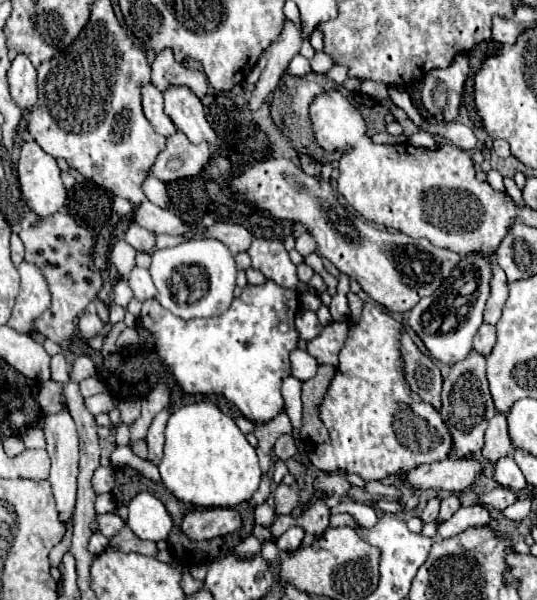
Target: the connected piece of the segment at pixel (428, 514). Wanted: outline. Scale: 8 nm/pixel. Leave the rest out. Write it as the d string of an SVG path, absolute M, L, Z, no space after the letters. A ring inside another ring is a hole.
M437 496L429 498L429 500L427 500L427 506L425 506L423 514L421 514L421 520L423 520L423 522L433 522L433 520L437 518L437 514L439 514L439 504L441 504L441 500L439 500Z

